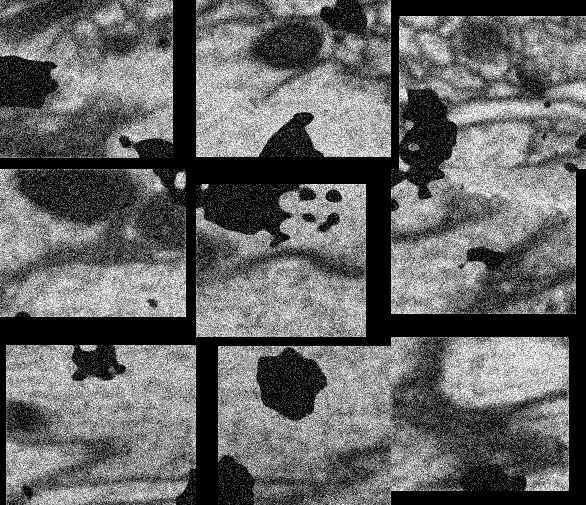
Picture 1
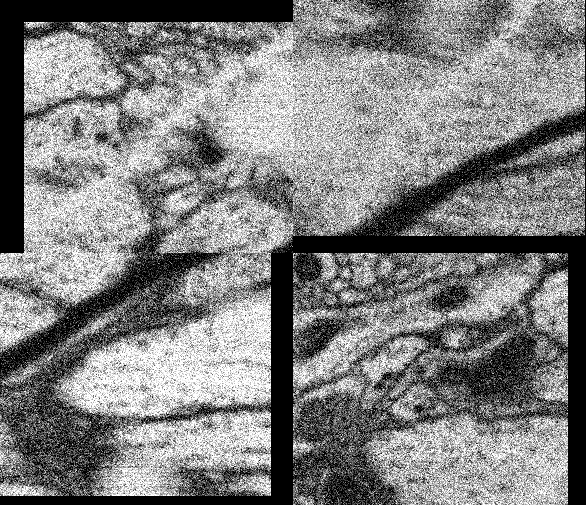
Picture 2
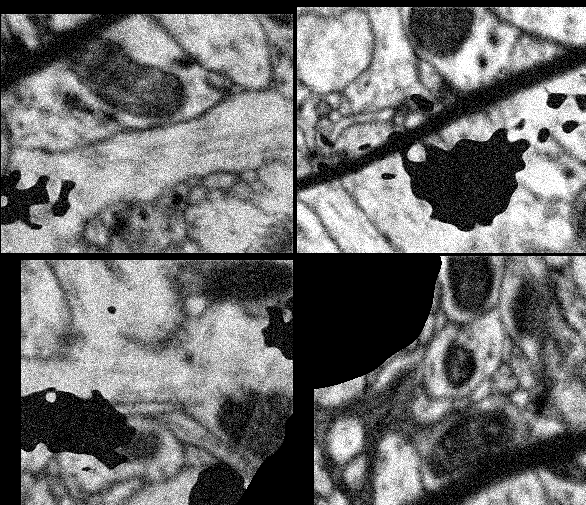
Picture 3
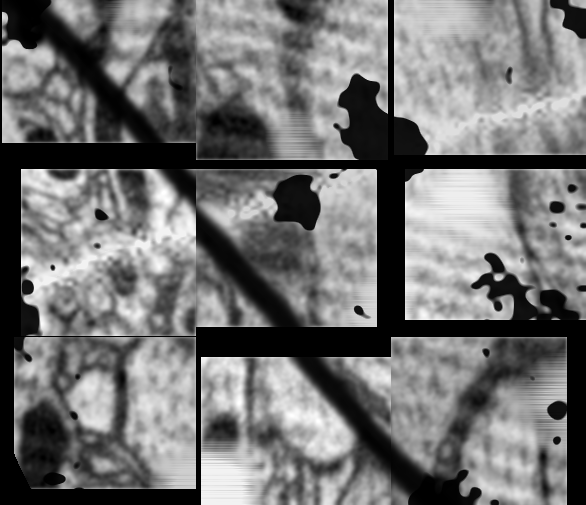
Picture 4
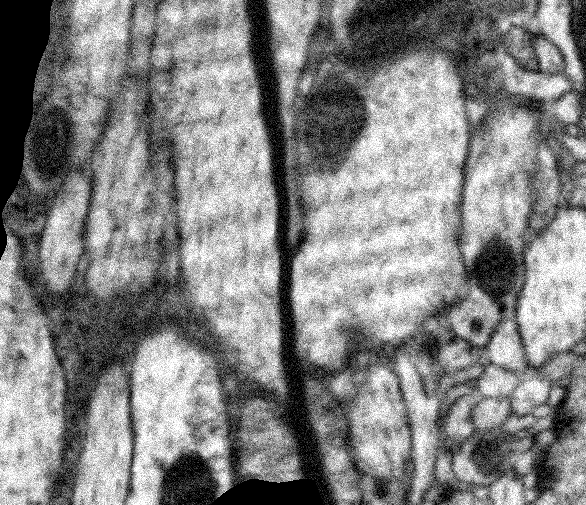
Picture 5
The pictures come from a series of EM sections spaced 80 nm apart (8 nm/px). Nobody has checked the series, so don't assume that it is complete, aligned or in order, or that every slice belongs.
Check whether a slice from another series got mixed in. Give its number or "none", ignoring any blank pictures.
3

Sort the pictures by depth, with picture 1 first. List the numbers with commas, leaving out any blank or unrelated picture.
1, 5, 4, 2

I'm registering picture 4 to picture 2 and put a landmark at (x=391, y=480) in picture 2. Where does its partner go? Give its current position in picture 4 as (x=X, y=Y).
(x=225, y=198)

